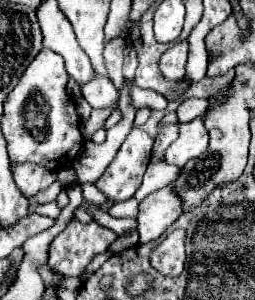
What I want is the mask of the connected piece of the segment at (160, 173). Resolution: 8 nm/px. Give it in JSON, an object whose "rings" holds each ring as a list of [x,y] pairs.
{"rings":[[[153,159],[153,161],[147,165],[143,183],[141,183],[141,187],[137,189],[135,199],[137,199],[137,201],[143,201],[143,197],[147,197],[147,193],[151,193],[153,189],[161,189],[161,187],[169,185],[171,181],[177,179],[177,175],[179,175],[179,167],[169,165],[167,161]]]}

